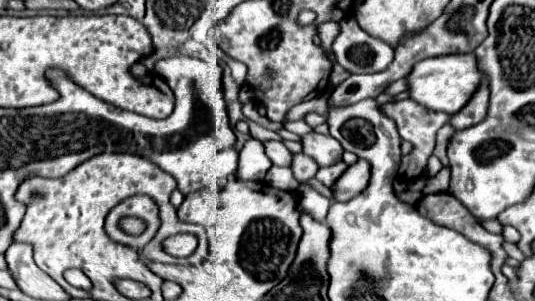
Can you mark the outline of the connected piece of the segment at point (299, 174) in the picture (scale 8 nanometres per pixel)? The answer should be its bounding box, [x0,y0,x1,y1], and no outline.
[292,153,318,183]

